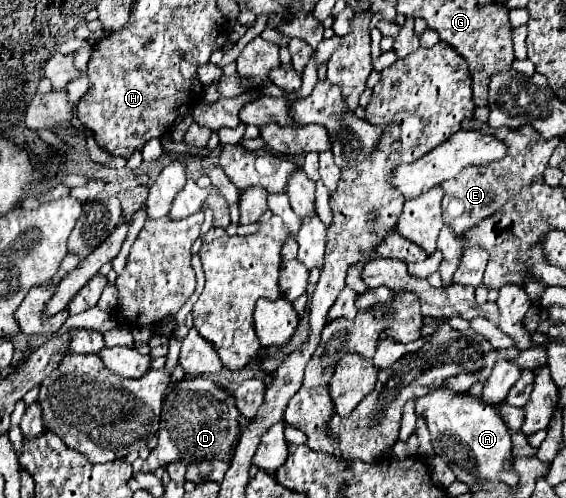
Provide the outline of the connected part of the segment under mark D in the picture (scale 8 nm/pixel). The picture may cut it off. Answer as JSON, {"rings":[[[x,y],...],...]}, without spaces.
{"rings":[[[185,377],[185,381],[171,385],[171,393],[163,403],[163,411],[161,411],[161,427],[159,427],[159,443],[157,447],[151,451],[151,455],[145,459],[143,465],[143,473],[151,473],[157,471],[163,463],[173,463],[173,461],[183,461],[183,463],[197,463],[199,459],[223,459],[229,461],[231,459],[231,445],[239,433],[239,409],[235,407],[235,399],[231,397],[231,393],[227,393],[225,389],[217,387],[213,381],[203,379],[203,377]]]}

